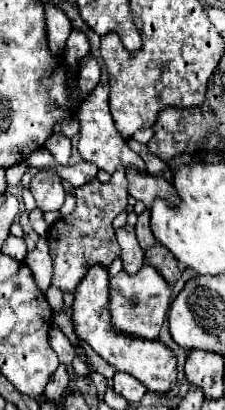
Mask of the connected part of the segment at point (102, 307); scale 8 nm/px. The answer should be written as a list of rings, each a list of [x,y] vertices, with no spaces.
[[[93,265],[89,273],[83,277],[75,291],[75,303],[73,303],[73,325],[79,339],[87,341],[107,363],[111,363],[117,371],[125,371],[133,375],[137,381],[141,381],[147,391],[165,393],[175,385],[177,379],[177,363],[173,351],[159,343],[159,341],[147,341],[141,337],[125,335],[117,331],[111,323],[111,311],[109,311],[109,271],[103,265]]]

